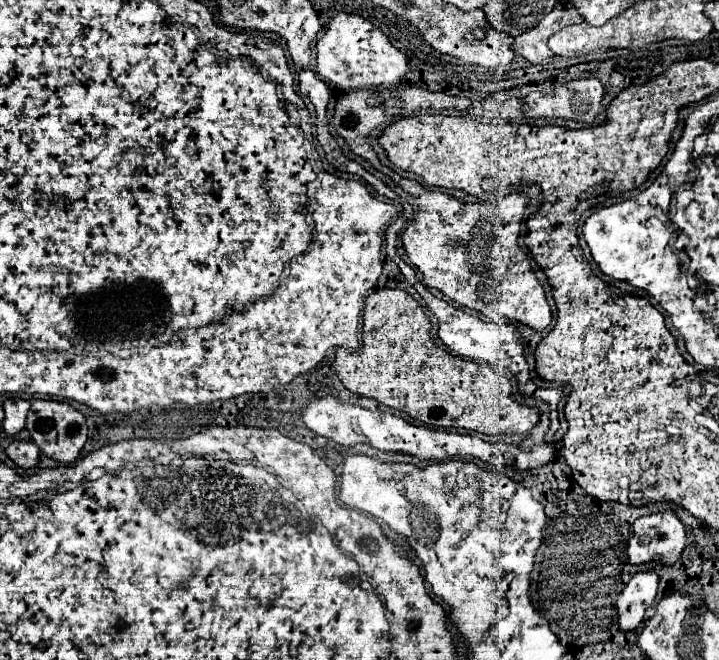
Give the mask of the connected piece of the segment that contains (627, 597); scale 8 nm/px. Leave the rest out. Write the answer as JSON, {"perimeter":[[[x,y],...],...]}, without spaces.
{"perimeter":[[[638,571],[618,597],[618,621],[622,631],[632,631],[644,621],[646,609],[654,603],[658,591],[658,575],[654,571]]]}

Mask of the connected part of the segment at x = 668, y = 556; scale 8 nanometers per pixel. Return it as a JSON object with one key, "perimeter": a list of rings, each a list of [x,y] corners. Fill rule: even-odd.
{"perimeter":[[[670,509],[638,517],[632,523],[632,531],[628,539],[628,557],[634,565],[652,559],[662,559],[664,565],[672,565],[680,559],[686,545],[684,525]]]}

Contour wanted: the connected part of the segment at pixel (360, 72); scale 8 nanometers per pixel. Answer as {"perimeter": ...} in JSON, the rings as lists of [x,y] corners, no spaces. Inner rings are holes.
{"perimeter":[[[336,13],[316,43],[316,71],[338,89],[362,89],[370,85],[398,85],[404,81],[410,65],[408,57],[370,21],[354,13]]]}

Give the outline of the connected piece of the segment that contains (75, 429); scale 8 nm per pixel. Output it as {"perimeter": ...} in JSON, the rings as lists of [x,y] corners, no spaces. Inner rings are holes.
{"perimeter":[[[48,399],[32,401],[32,407],[30,407],[28,419],[26,419],[26,429],[30,431],[30,439],[40,447],[42,453],[46,453],[48,457],[52,457],[64,465],[78,459],[78,455],[86,443],[86,435],[88,435],[86,419],[80,411],[76,411],[68,403],[48,401]]]}

